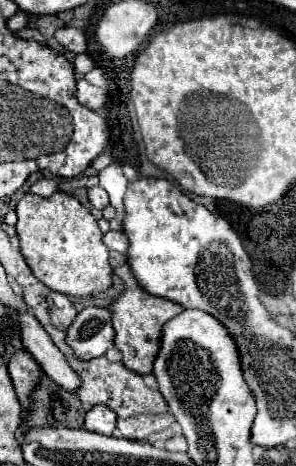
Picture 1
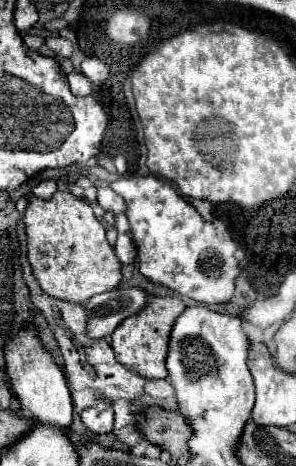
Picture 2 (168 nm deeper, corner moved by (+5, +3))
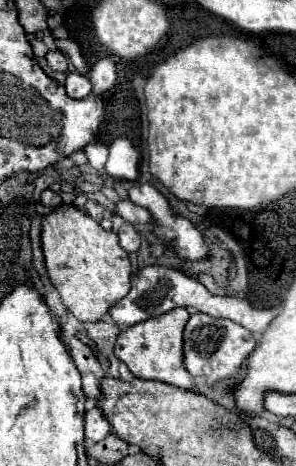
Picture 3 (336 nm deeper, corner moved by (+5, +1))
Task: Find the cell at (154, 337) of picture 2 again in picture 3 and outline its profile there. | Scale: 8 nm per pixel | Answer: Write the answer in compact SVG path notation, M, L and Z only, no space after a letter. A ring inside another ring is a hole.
M172 309L160 317L152 317L148 321L124 329L114 347L116 357L124 361L128 369L140 379L158 379L190 391L194 387L194 377L184 367L184 339L182 339L182 331L184 325L188 323L188 317L190 313L186 309Z

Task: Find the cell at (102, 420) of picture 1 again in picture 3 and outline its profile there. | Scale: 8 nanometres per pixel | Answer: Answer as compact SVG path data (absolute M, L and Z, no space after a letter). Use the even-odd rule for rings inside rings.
M92 407L84 413L84 435L90 441L102 441L110 433L110 423L102 419L98 407Z

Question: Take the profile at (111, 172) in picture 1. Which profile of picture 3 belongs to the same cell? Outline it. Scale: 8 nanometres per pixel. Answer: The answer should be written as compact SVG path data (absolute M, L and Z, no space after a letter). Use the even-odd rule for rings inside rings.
M124 223L124 225L120 227L118 237L120 237L120 245L122 245L128 253L138 251L138 247L140 247L140 235L138 235L138 231L136 231L130 223Z

